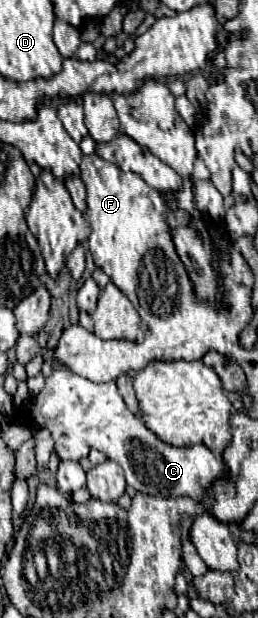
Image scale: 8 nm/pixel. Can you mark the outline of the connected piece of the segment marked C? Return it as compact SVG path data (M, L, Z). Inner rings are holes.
M57 367L47 379L45 387L37 397L29 403L29 421L25 421L31 427L43 427L49 429L55 439L55 451L59 453L61 461L79 461L81 457L89 455L89 449L97 449L107 455L107 459L117 461L127 477L127 485L135 487L139 493L145 495L159 495L159 497L191 497L195 501L201 501L205 491L209 491L217 479L225 477L229 479L229 467L221 457L215 457L205 445L189 445L189 447L173 447L157 439L155 433L151 433L135 415L125 407L123 397L117 391L115 381L109 383L93 383L85 377L79 377L71 373L65 367Z

